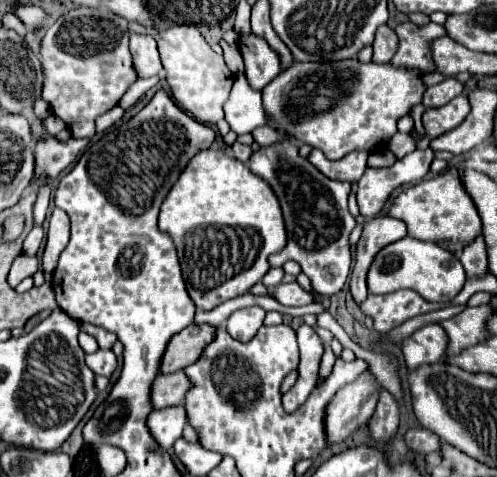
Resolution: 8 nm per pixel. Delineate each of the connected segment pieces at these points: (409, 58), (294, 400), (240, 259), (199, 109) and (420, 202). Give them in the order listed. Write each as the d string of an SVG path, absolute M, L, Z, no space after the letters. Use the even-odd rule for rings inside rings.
M403 23L395 29L399 37L399 47L389 61L393 67L403 67L409 71L419 71L419 73L435 72L435 64L427 49L427 41L433 41L437 37L447 35L443 25L429 23L425 29L415 29L411 23Z
M301 325L297 329L297 343L301 351L301 363L297 367L299 379L291 387L291 391L283 395L283 409L287 409L287 413L299 409L299 405L303 405L303 401L307 401L307 397L311 395L317 381L321 355L323 355L323 341L309 325Z
M203 149L181 171L161 205L159 231L171 235L187 291L197 309L205 311L247 293L267 273L267 257L287 243L281 207L271 187L219 149ZM207 275L213 275L211 287Z
M131 21L131 31L139 35L151 35L157 41L161 61L167 71L165 79L181 109L191 113L201 123L217 123L223 119L223 103L229 97L234 74L227 69L223 57L211 49L195 25L184 23L173 25L171 29L151 29L137 21Z
M455 169L403 189L391 203L387 215L403 221L407 225L407 233L423 241L439 243L443 239L455 239L463 245L469 245L481 233L479 213L473 201L467 197L463 185L459 185Z

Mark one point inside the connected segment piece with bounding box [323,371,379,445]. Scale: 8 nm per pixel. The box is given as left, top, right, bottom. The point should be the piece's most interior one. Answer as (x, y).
(352, 406)

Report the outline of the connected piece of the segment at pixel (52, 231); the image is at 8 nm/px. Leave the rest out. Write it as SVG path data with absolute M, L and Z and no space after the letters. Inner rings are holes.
M57 209L53 211L51 219L49 219L49 231L47 231L47 245L41 257L41 267L45 273L51 273L57 265L57 257L59 253L65 249L69 241L69 217L65 211Z

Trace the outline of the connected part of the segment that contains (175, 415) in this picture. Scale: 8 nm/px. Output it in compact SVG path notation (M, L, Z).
M167 407L167 409L155 409L147 417L147 427L157 445L165 451L171 449L171 445L181 437L183 427L187 425L187 413L185 407Z

